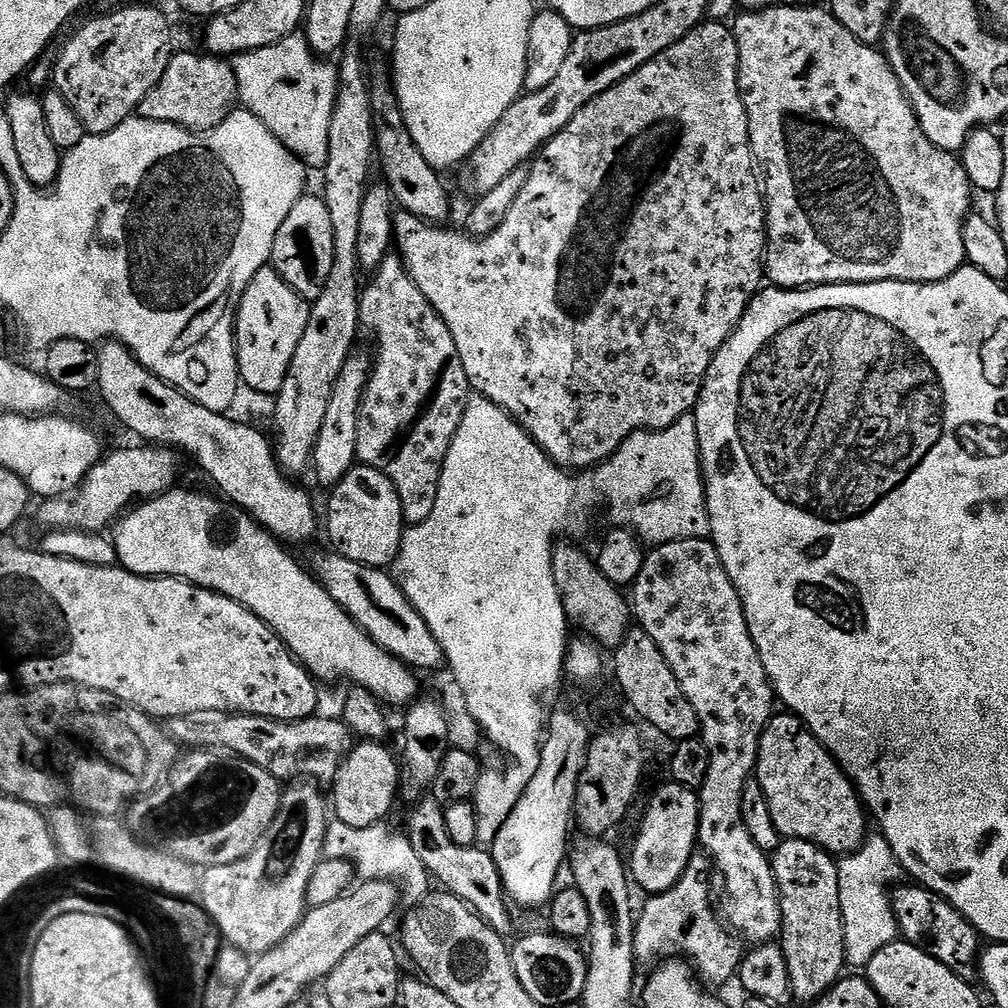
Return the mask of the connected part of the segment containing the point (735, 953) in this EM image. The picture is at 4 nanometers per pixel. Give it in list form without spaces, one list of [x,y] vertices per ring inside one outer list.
[[[689,864],[682,878],[669,892],[657,892],[647,897],[644,909],[641,912],[639,909],[635,917],[634,954],[637,965],[648,970],[661,963],[665,955],[663,952],[669,944],[670,947],[685,952],[680,954],[687,957],[697,977],[709,989],[720,990],[716,988],[730,983],[731,980],[733,983],[734,977],[740,971],[740,964],[744,961],[745,949],[740,948],[741,941],[727,927],[724,929],[719,918],[712,913],[712,904],[708,901],[708,884],[700,880],[698,864]]]

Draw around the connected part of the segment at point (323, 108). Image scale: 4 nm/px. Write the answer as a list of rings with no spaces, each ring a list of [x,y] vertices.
[[[293,34],[282,38],[274,46],[266,46],[257,52],[242,52],[231,61],[234,74],[238,78],[240,87],[239,103],[243,111],[254,114],[286,150],[294,153],[301,162],[312,170],[323,169],[328,161],[328,147],[330,146],[330,118],[334,110],[334,102],[340,85],[340,73],[335,63],[327,59],[318,58],[308,44],[307,36]]]

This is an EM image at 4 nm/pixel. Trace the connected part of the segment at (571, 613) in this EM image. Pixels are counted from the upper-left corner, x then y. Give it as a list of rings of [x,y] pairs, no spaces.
[[[568,542],[557,543],[552,549],[554,582],[562,598],[564,613],[575,627],[577,624],[584,631],[581,633],[585,637],[595,640],[605,649],[615,650],[630,630],[629,601],[625,593],[608,581],[602,570],[598,570],[596,561],[591,555],[587,556],[582,549],[564,543]]]

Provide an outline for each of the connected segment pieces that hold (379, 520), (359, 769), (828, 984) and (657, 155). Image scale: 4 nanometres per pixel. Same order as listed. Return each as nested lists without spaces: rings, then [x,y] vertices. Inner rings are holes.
[[[357,466],[351,468],[335,488],[331,489],[328,500],[328,540],[339,556],[350,558],[350,562],[362,562],[371,568],[387,569],[396,560],[400,552],[400,543],[404,537],[405,522],[402,514],[402,502],[398,498],[398,490],[382,474],[373,468]]]
[[[360,742],[342,762],[336,779],[331,781],[330,808],[345,829],[369,828],[387,821],[388,811],[398,801],[402,768],[380,742]]]
[[[784,838],[771,862],[776,888],[780,892],[778,943],[786,954],[792,994],[797,1001],[811,1002],[823,996],[841,979],[843,968],[846,968],[837,861],[833,853],[825,852],[808,840]]]
[[[705,22],[690,34],[686,34],[686,38],[682,38],[682,42],[670,46],[670,50],[662,50],[662,54],[658,54],[653,60],[646,62],[646,66],[634,70],[634,74],[630,74],[625,80],[618,82],[610,90],[606,90],[601,96],[591,100],[586,106],[582,106],[582,110],[578,110],[578,114],[574,114],[574,118],[565,126],[564,131],[558,133],[549,144],[540,149],[538,155],[531,161],[528,181],[522,194],[518,194],[518,199],[514,201],[510,214],[506,214],[506,222],[502,222],[502,226],[498,226],[498,230],[494,230],[494,234],[479,238],[473,238],[467,234],[459,236],[456,232],[447,232],[447,227],[429,224],[428,221],[409,212],[400,210],[395,213],[395,251],[403,260],[414,286],[418,286],[418,290],[422,290],[422,294],[426,294],[426,302],[430,302],[430,306],[434,306],[434,310],[438,310],[442,322],[446,322],[446,330],[450,330],[450,335],[454,337],[454,346],[458,346],[458,354],[462,358],[462,366],[466,370],[469,389],[475,395],[485,396],[490,402],[494,402],[499,408],[509,412],[526,430],[526,434],[530,434],[530,438],[534,438],[534,442],[538,442],[538,446],[542,446],[544,453],[559,468],[569,470],[595,468],[596,465],[609,460],[620,449],[622,442],[626,442],[626,438],[630,438],[635,432],[657,432],[670,427],[678,418],[689,415],[696,407],[714,354],[718,354],[718,350],[726,342],[726,338],[730,338],[732,331],[739,326],[741,318],[744,317],[744,311],[748,309],[748,303],[765,283],[764,257],[768,246],[768,213],[764,202],[762,176],[758,171],[756,157],[752,155],[748,115],[740,97],[739,69],[740,59],[738,58],[736,37],[733,29],[724,22]]]

